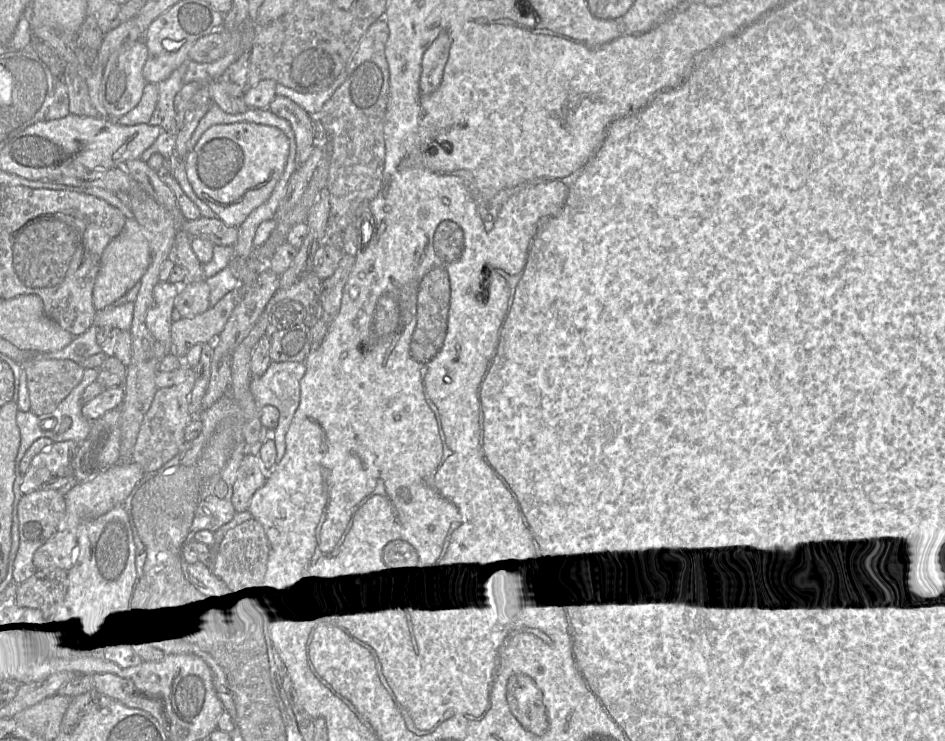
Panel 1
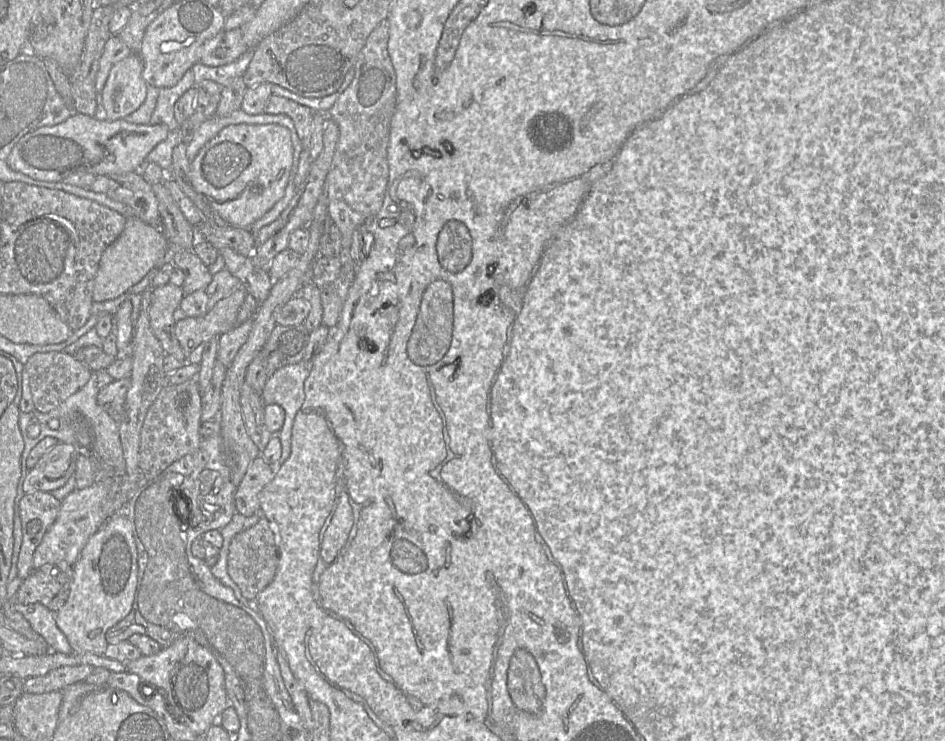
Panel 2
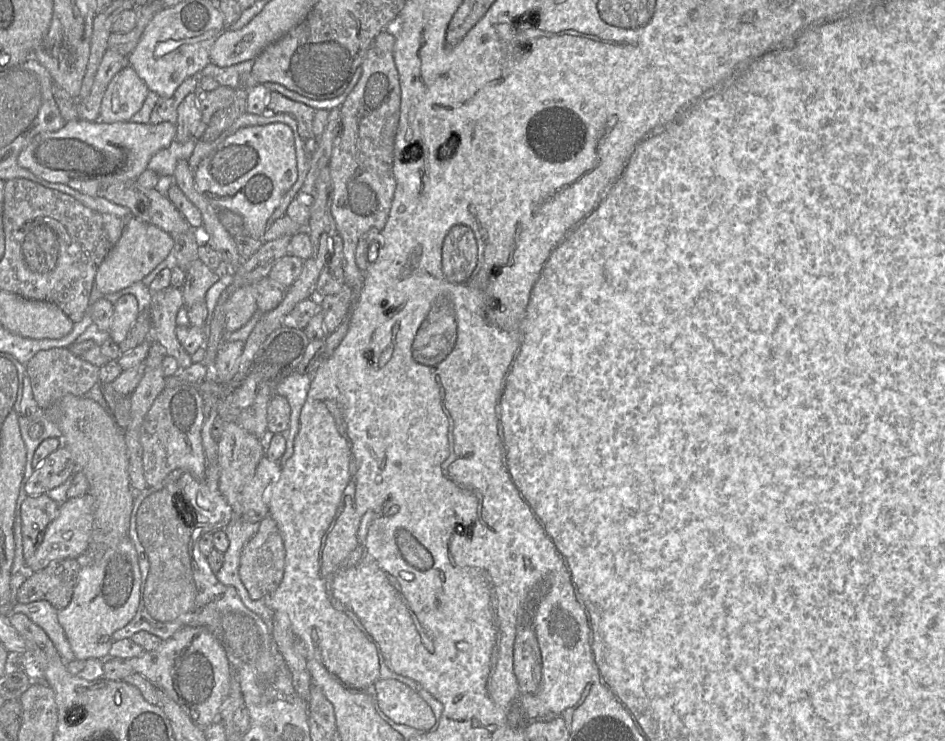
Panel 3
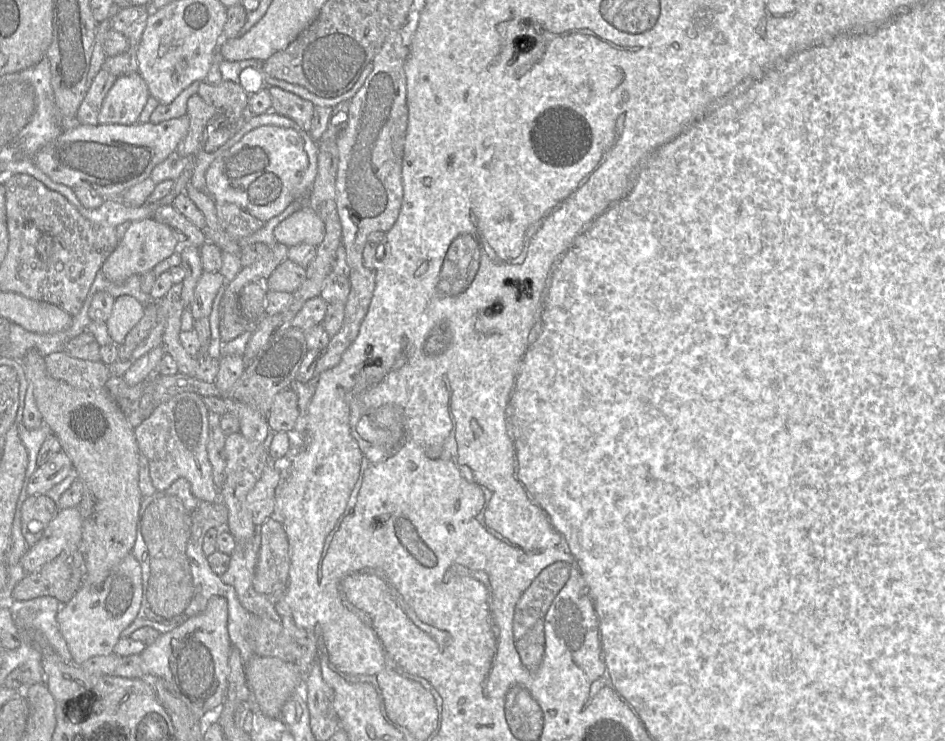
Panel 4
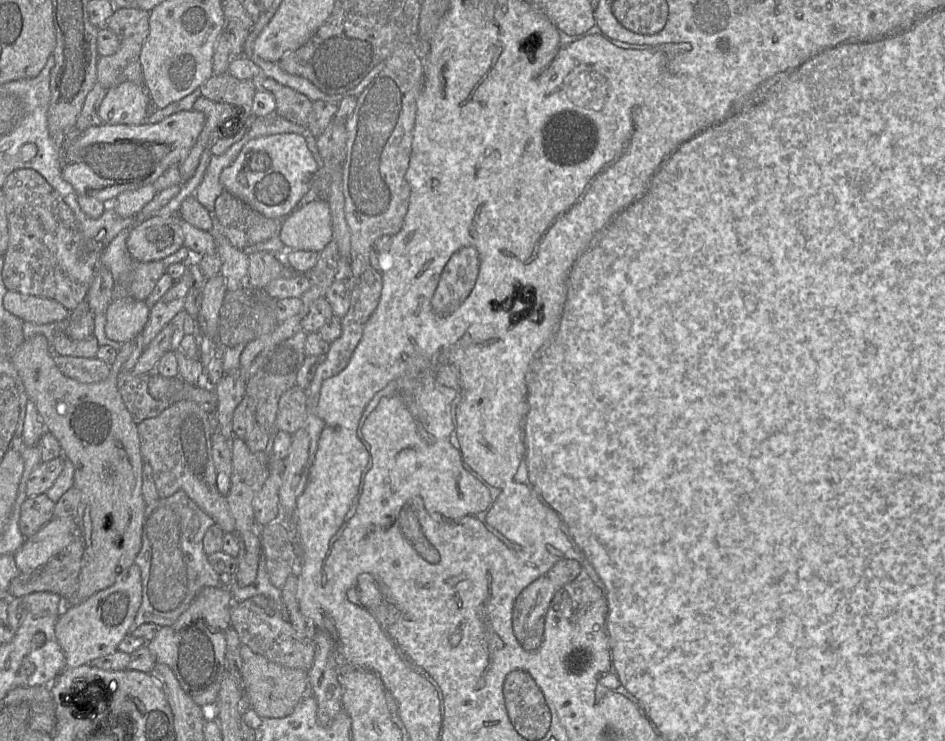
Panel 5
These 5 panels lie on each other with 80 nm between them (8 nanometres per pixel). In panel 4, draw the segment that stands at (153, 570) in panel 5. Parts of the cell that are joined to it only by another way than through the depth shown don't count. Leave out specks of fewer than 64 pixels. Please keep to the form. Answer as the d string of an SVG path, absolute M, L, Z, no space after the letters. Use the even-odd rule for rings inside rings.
M178 478L165 491L156 491L151 496L142 497L136 540L131 552L141 567L142 600L136 618L121 632L121 638L130 637L134 631L145 626L154 628L160 634L167 633L187 619L200 614L212 596L221 596L227 601L229 639L231 645L239 650L243 666L255 655L248 643L248 624L251 614L240 604L235 589L223 583L220 577L212 571L202 551L206 532L211 528L225 528L227 519L228 510L221 500L213 503L198 500L193 496L190 484L185 478Z

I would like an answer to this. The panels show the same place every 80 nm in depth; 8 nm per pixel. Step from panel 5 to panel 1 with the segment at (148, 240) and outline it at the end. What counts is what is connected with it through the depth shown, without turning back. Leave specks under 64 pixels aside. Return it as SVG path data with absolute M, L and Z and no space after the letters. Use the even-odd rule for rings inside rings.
M126 218L121 233L105 248L97 274L92 300L96 309L102 310L127 293L144 275L150 262L150 246L141 225L135 218Z

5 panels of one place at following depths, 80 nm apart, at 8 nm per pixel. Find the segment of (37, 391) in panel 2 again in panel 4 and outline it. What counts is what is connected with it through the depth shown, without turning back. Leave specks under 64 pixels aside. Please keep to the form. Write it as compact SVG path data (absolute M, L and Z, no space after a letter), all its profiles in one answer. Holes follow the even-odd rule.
M66 351L54 352L44 357L48 373L80 390L99 390L105 388L106 381L111 377L108 365L102 361L81 360L71 357Z

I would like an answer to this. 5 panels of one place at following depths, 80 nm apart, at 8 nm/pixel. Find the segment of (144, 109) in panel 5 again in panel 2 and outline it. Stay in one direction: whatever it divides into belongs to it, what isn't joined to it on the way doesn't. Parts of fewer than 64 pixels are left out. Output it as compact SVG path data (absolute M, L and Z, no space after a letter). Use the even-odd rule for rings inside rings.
M137 52L111 68L102 91L100 116L108 120L124 119L141 106L148 86L142 70L143 63Z

